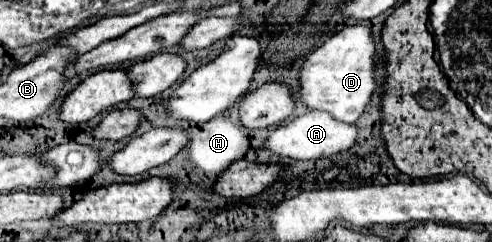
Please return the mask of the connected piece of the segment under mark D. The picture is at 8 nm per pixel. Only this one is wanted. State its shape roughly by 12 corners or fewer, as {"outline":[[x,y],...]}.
{"outline":[[368,25],[308,55],[300,95],[354,123],[376,91]]}

